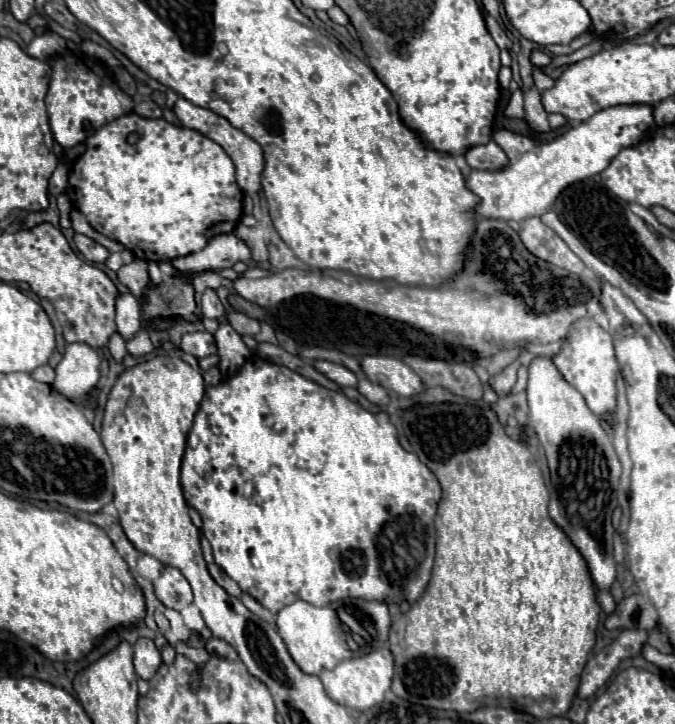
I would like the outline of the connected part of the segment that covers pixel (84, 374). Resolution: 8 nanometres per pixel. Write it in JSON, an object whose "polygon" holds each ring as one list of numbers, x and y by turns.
{"polygon":[[68,344,63,358,56,366,54,388,66,396,80,400,100,380,100,356,84,344]]}

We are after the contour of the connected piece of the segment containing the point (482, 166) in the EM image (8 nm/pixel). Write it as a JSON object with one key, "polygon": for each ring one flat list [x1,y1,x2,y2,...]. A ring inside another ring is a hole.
{"polygon":[[490,140,488,144,478,144,478,146,468,148,464,152,464,158,466,158,468,166,472,166,476,170,496,170,496,168,506,166,506,162,508,162,504,150,494,140]]}

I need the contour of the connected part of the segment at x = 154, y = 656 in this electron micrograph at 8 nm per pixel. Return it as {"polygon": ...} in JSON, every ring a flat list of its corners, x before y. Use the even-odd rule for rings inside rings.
{"polygon":[[138,638,138,642,134,644,134,668,136,674,144,680,150,680,158,666,162,664,160,652,154,646,154,642,150,638]]}

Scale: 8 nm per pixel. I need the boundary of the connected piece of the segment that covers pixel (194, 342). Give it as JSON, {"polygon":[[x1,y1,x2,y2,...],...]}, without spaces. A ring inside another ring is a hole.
{"polygon":[[192,332,192,334,184,334,180,346,182,346,182,350,184,350,186,354,192,354,192,356,196,356,196,358,204,358,204,356,216,354,214,336,208,334,208,332]]}

